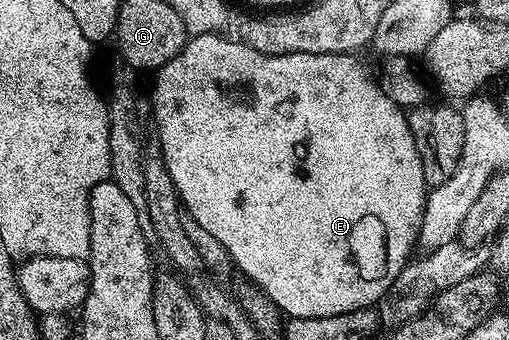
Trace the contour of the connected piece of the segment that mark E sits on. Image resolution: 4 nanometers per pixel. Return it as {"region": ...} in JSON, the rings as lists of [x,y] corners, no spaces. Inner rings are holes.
{"region":[[[217,33],[188,37],[183,51],[153,74],[155,87],[151,90],[151,106],[159,125],[157,135],[181,206],[205,232],[211,232],[225,246],[237,270],[247,277],[244,279],[268,294],[284,315],[324,318],[359,312],[364,309],[362,306],[371,306],[375,301],[376,305],[407,266],[412,257],[411,249],[416,249],[429,193],[407,114],[385,96],[376,83],[374,86],[367,79],[366,72],[354,62],[351,54],[266,54],[249,48],[241,40],[230,42],[223,37],[227,36]]]}

